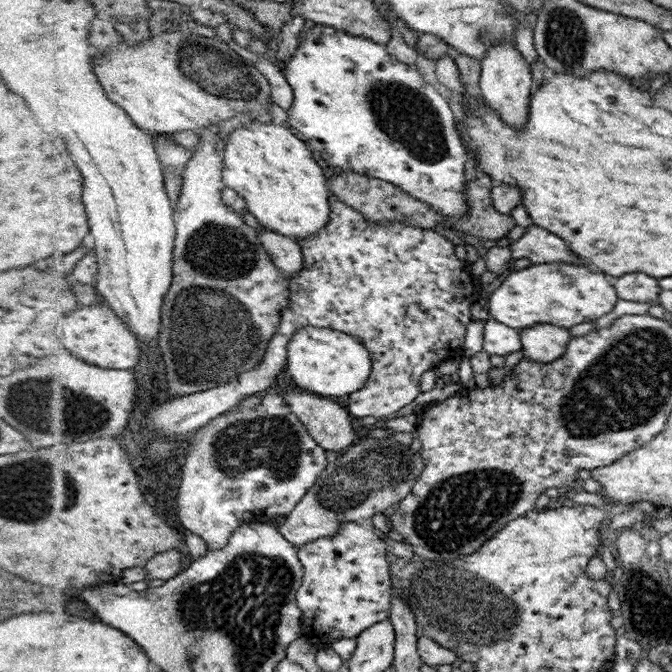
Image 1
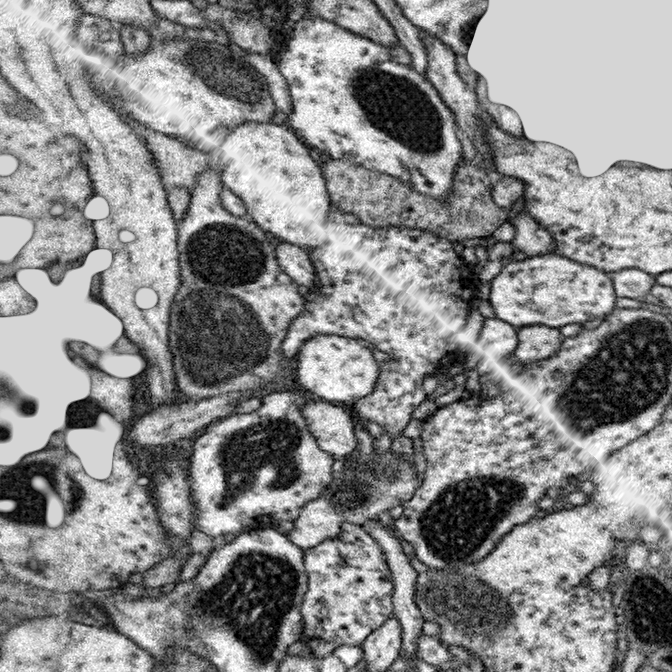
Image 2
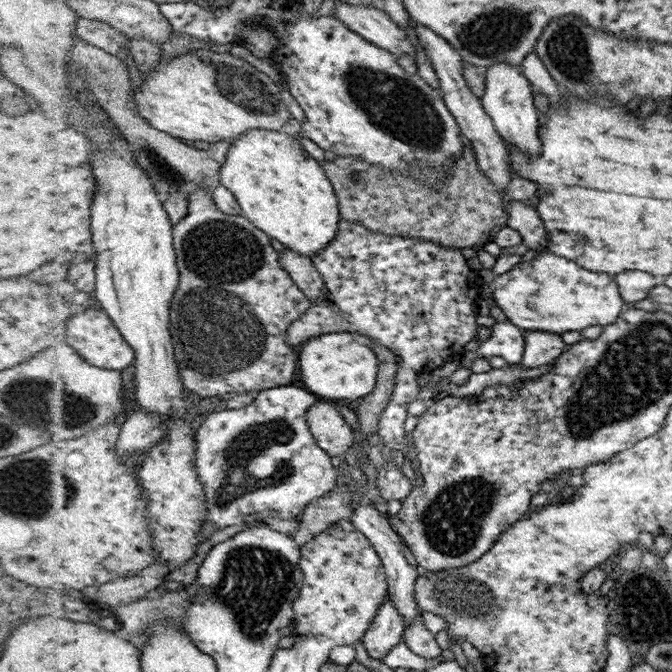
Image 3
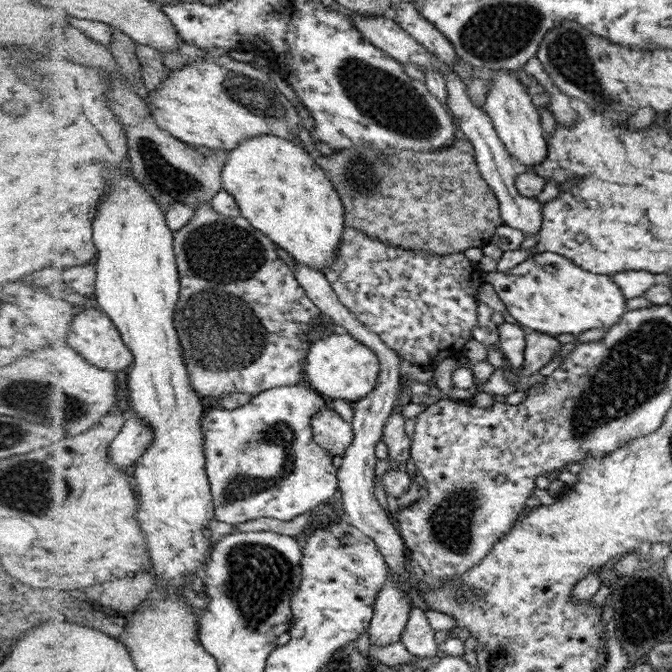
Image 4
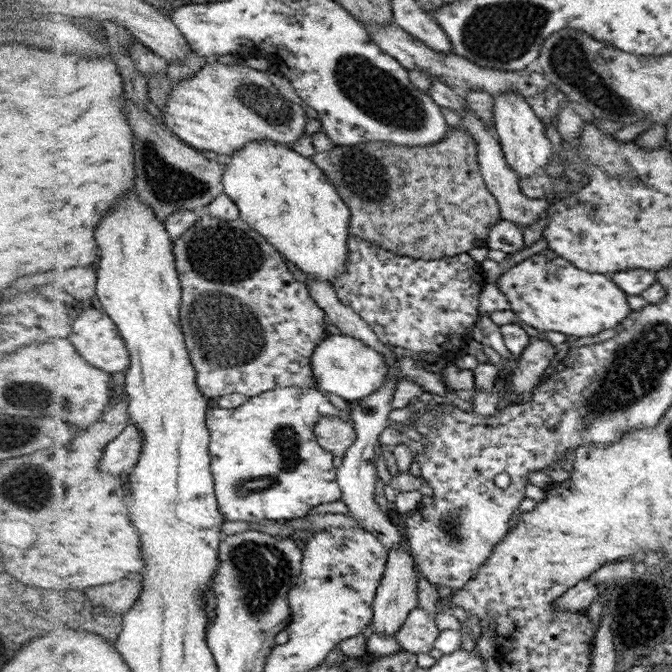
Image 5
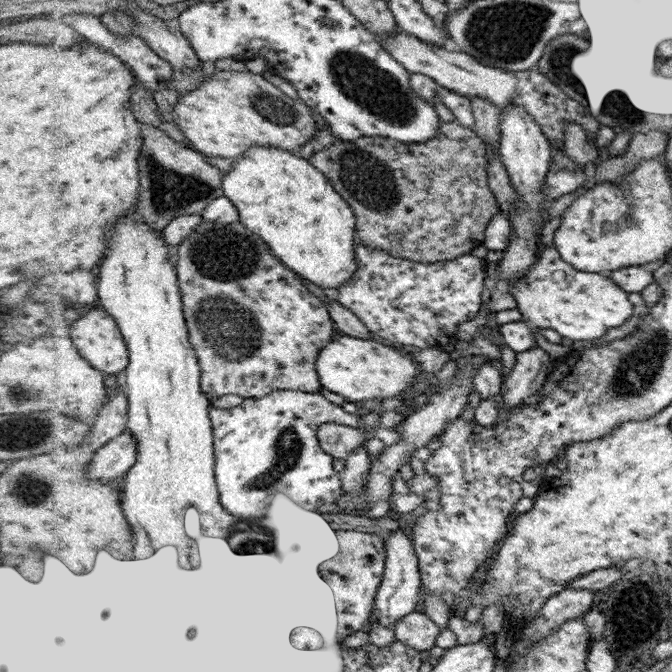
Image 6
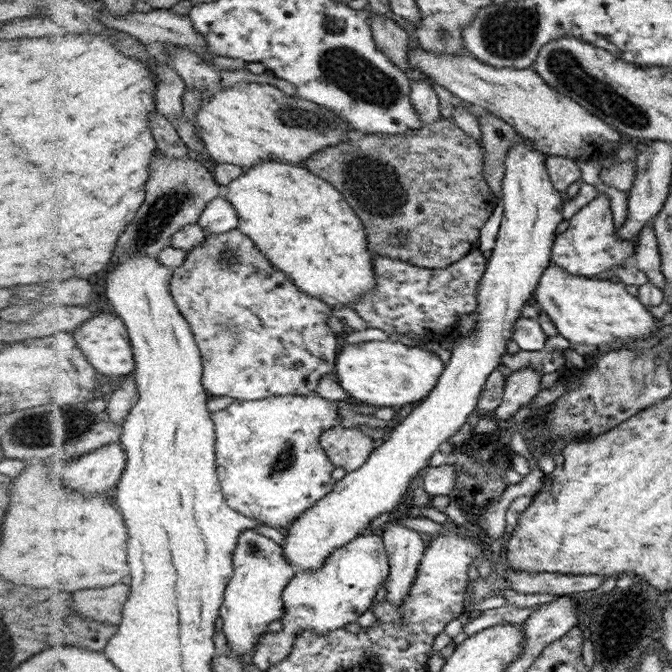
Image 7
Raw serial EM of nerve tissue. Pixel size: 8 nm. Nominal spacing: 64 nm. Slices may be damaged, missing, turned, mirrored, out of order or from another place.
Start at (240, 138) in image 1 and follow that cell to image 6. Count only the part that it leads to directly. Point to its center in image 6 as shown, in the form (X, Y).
(297, 210)

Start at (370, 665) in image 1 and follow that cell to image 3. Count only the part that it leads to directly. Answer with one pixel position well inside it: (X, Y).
(387, 631)

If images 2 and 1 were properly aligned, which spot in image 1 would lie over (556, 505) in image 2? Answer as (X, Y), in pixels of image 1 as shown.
(552, 501)

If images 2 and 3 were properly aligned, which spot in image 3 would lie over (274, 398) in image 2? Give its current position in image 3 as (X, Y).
(270, 394)

